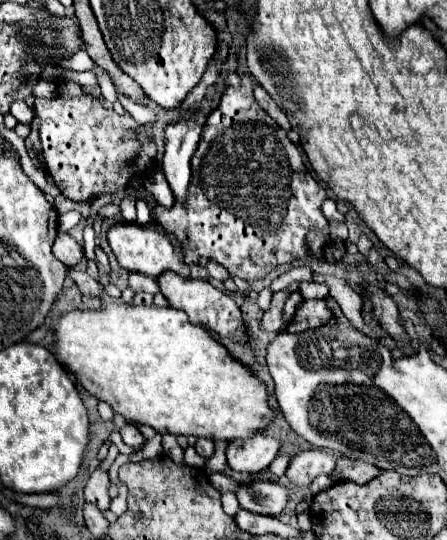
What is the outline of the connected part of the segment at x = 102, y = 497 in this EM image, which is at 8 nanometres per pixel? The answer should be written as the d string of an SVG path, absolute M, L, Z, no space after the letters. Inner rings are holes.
M95 470L89 478L85 486L85 500L93 502L101 512L109 508L109 494L107 494L107 484L109 484L109 476L101 470Z

